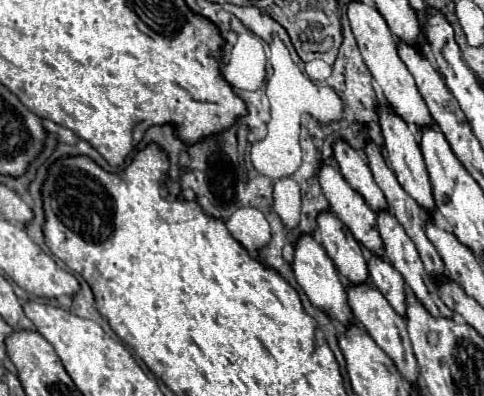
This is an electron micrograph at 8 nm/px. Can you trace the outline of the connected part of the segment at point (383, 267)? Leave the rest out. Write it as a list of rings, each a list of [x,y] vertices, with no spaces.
[[[370,254],[368,258],[368,272],[370,272],[370,282],[384,294],[384,298],[392,304],[392,308],[404,316],[406,304],[404,304],[404,278],[388,260],[382,256]]]

